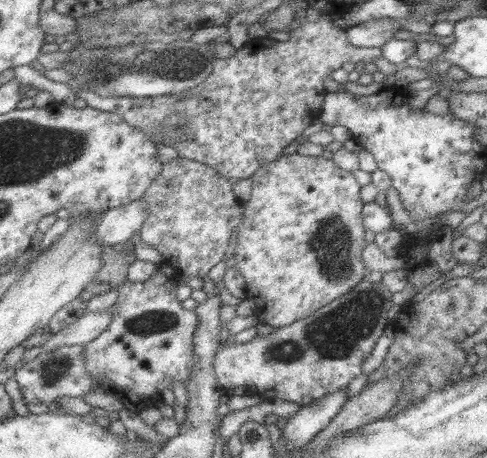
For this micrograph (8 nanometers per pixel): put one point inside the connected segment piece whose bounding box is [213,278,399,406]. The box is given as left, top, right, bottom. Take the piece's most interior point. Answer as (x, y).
(316, 356)

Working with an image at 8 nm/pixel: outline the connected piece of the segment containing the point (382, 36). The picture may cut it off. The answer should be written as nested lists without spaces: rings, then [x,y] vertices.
[[[378,19],[351,27],[346,33],[353,46],[382,47],[388,40],[393,39],[395,32],[401,29],[405,30],[394,19]]]

